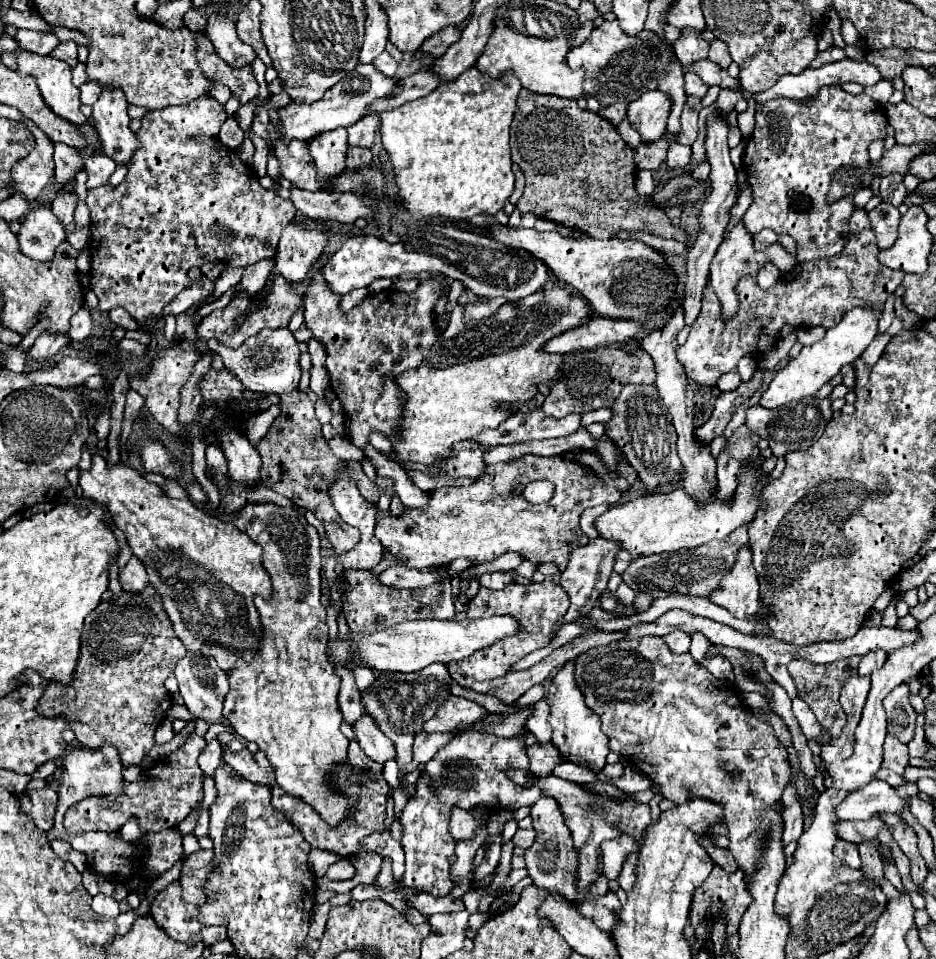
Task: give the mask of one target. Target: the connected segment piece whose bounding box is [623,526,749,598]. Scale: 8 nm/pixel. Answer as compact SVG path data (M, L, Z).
M747 526L731 532L727 540L715 540L711 544L703 544L699 548L689 548L683 552L663 552L663 554L635 558L631 566L623 572L623 582L629 584L633 590L643 588L645 592L651 592L655 598L659 596L659 592L691 594L691 596L707 598L711 592L719 590L723 576L735 566L739 550L733 550L733 546L743 546L743 548L749 546Z

